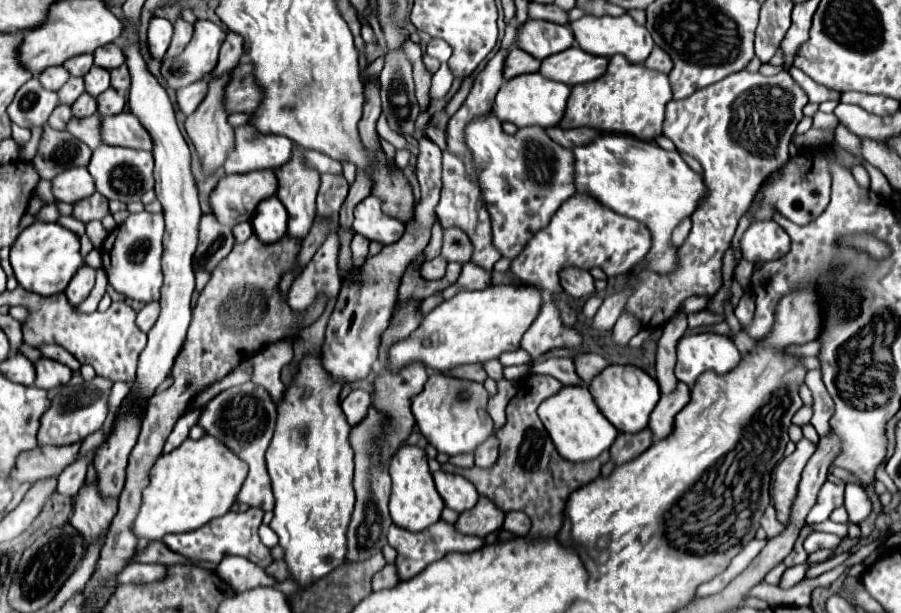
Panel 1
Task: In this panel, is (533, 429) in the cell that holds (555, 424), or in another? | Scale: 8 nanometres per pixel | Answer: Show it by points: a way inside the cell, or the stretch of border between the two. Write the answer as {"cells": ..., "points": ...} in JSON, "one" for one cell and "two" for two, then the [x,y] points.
{"cells":"two","points":[[563,386],[561,391],[558,391],[550,398],[544,399],[540,403],[537,412],[558,453],[564,459],[571,461]]}

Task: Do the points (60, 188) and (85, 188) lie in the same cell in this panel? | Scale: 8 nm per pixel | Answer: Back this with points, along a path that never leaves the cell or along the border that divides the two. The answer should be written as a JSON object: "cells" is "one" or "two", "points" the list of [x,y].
{"cells":"one","points":[[71,197]]}

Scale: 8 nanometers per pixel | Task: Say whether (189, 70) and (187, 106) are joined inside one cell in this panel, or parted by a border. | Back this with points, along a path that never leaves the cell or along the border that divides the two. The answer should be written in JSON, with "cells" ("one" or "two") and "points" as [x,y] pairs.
{"cells":"two","points":[[177,92],[180,89],[182,89],[182,87],[187,87],[188,85],[195,83],[196,81],[208,77]]}

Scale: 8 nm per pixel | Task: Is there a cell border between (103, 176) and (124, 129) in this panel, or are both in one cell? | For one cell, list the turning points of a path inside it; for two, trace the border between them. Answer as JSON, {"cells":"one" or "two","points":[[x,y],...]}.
{"cells":"two","points":[[103,144],[122,146],[152,152]]}

